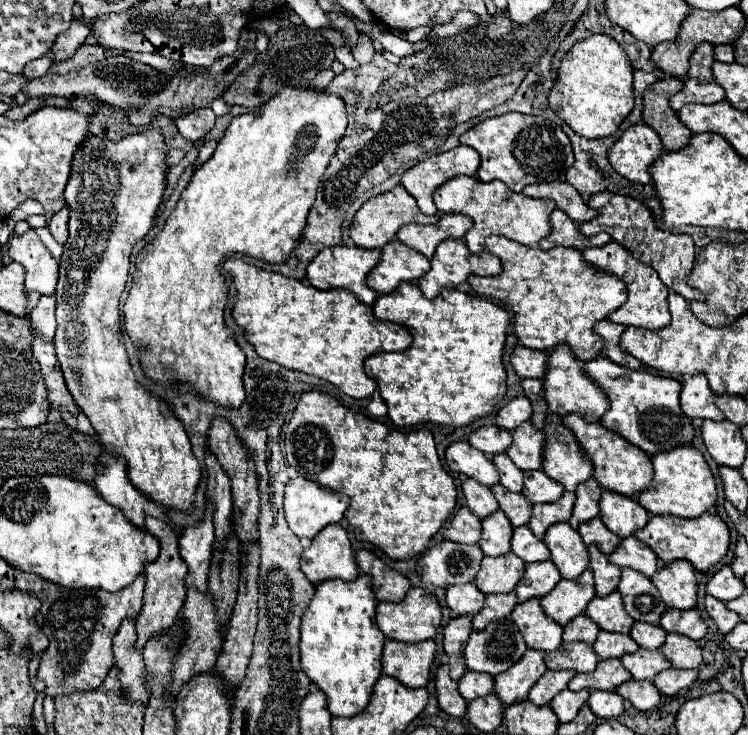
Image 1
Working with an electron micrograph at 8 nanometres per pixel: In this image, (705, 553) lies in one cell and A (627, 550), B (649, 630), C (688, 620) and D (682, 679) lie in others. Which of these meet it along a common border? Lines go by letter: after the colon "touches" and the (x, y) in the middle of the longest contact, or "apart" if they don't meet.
A: touches (646, 545)
B: apart
C: apart
D: apart

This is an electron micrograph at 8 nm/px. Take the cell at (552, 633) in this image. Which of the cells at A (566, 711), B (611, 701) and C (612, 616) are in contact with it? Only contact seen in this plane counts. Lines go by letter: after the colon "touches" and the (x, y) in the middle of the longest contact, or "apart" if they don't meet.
A: apart
B: apart
C: apart

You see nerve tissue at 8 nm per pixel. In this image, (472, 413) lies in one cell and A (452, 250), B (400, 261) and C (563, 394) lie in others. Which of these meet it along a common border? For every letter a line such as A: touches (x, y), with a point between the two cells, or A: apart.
A: touches (435, 295)
B: touches (397, 287)
C: apart

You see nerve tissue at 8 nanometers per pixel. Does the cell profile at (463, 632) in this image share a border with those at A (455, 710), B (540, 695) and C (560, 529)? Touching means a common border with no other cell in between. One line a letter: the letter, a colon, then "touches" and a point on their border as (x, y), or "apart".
A: touches (448, 673)
B: apart
C: apart

